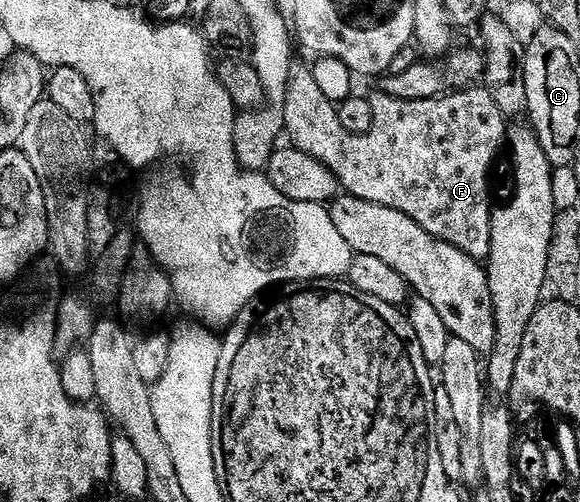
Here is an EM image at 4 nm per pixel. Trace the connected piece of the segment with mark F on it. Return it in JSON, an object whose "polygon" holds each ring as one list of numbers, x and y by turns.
{"polygon":[[294,63,292,70,289,72,289,81,287,82,287,94,285,95,285,131,284,135,289,136,288,143,292,147,298,148,303,154,309,154,311,158,315,158,319,162,323,162,323,166,327,166,335,174,338,185,348,195,366,200,367,202,375,202,379,206,387,206,391,210,399,210,399,214,407,214,407,218,411,218,423,230,427,230,427,234,431,234,435,238,439,238,443,242,447,242,451,246,455,246,459,250,463,250,463,254,467,254,471,258,482,262,489,259,489,247,491,246,491,222,493,221,493,208,489,204,489,171,493,168,493,159,497,156,497,151,503,148,507,140,507,119,503,115,495,101,491,98,491,94,483,86,470,86,459,92,450,92,444,96,439,96,435,100,416,100,409,102,407,99,391,98,387,94,383,94,379,90,374,91,374,95,370,95,368,99,372,108,372,124,371,130,364,136,353,136,343,126,339,115,339,108,334,101,327,98,327,94,323,94,323,90,319,90,318,84,315,83,315,74,312,67,308,63]]}

